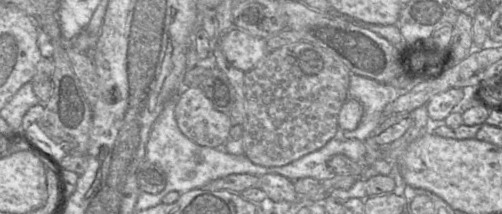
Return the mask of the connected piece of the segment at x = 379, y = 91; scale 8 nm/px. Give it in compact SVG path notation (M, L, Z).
M351 74L348 96L349 98L358 100L362 104L364 114L355 130L341 131L342 137L364 141L369 157L384 159L384 152L374 150L386 149L388 145L377 144L370 135L382 123L385 106L398 93L406 92L397 92L392 87L375 80Z

